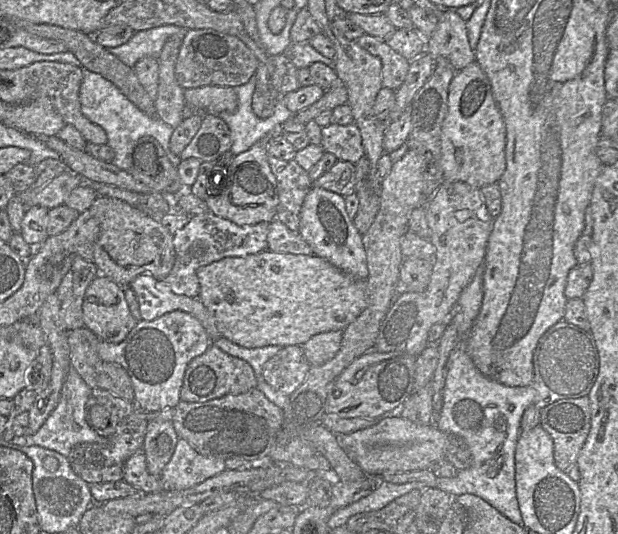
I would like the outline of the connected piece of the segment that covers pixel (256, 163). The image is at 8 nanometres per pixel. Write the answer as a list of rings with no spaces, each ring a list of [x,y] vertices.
[[[282,125],[277,132],[281,133],[274,133],[263,138],[249,150],[233,157],[232,168],[226,170],[225,176],[222,178],[223,184],[220,183],[219,187],[216,184],[213,188],[215,192],[221,192],[218,195],[209,196],[205,200],[211,213],[240,226],[271,222],[276,219],[279,203],[278,186],[276,177],[268,164],[267,148],[273,135],[282,134]]]

